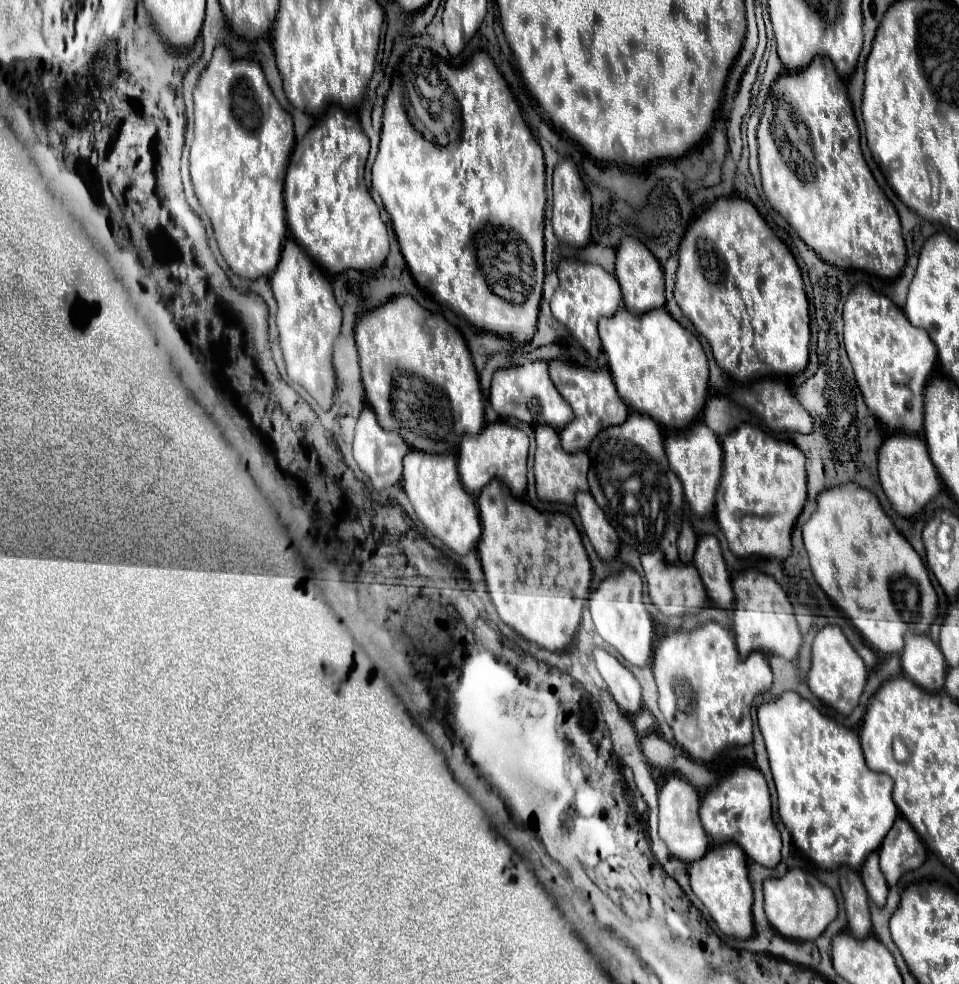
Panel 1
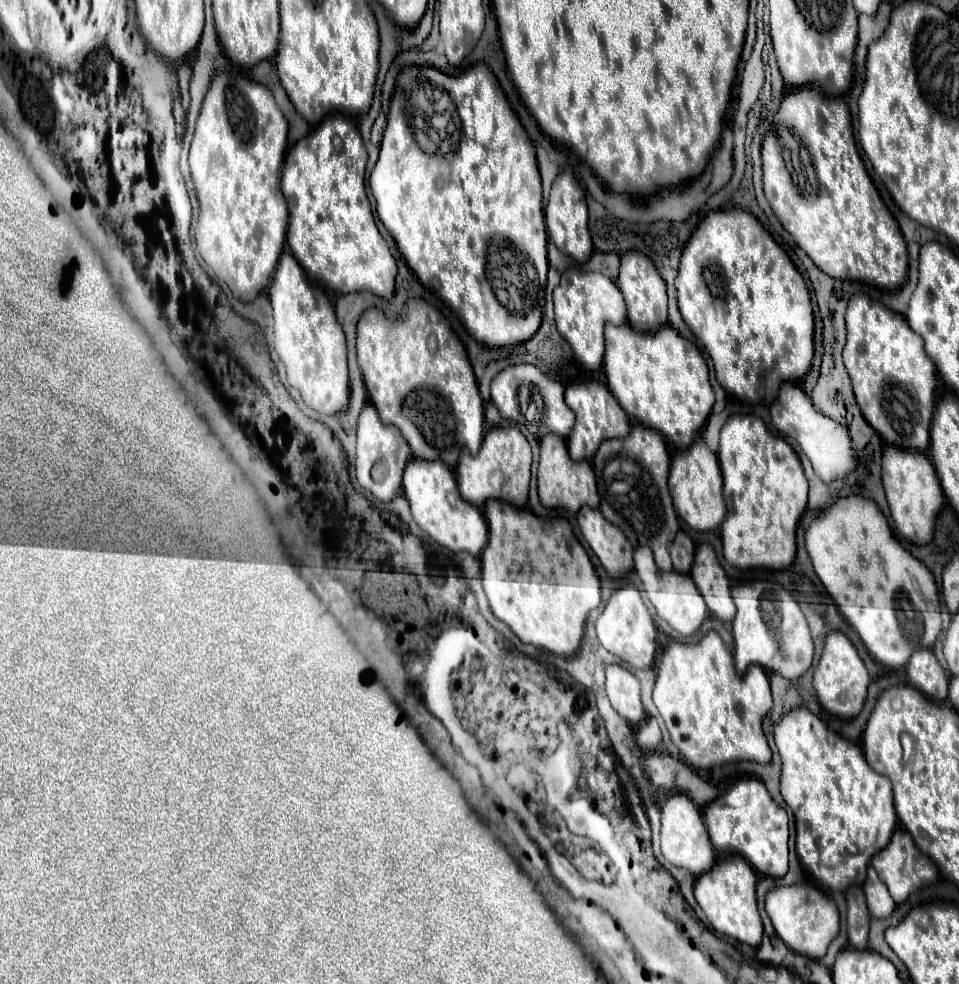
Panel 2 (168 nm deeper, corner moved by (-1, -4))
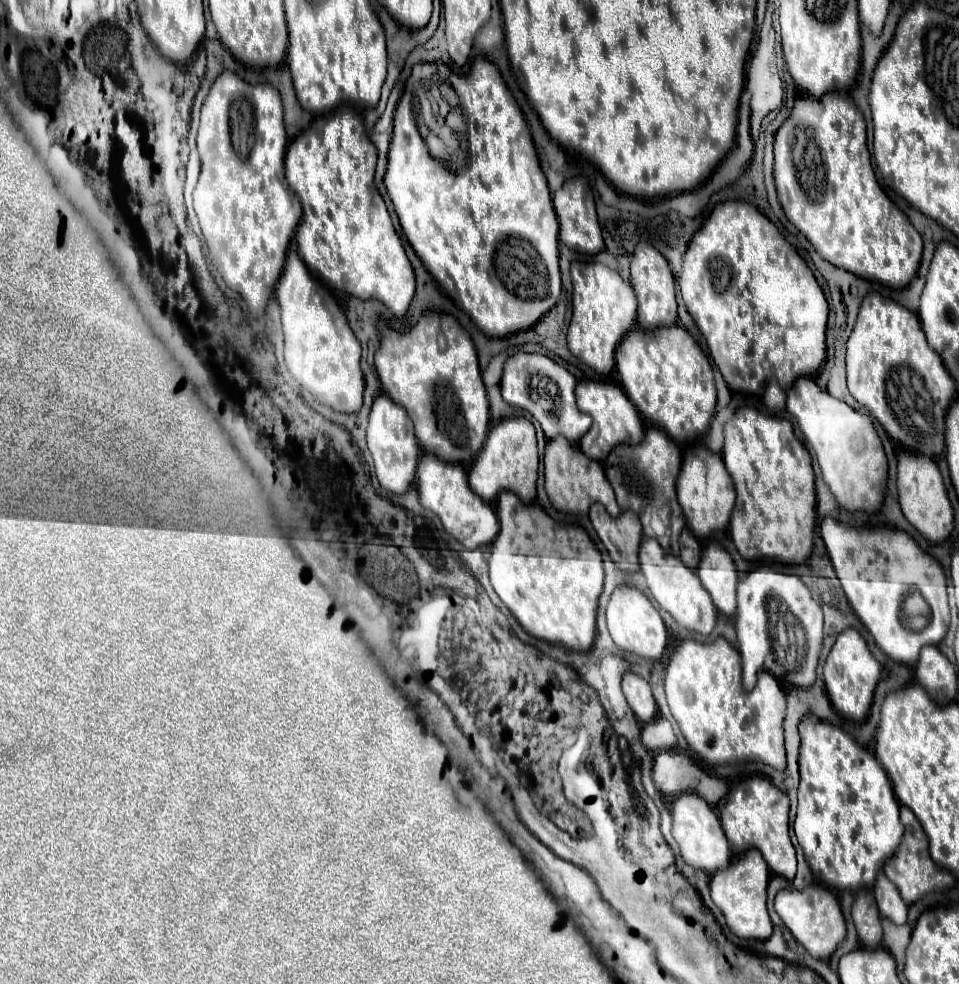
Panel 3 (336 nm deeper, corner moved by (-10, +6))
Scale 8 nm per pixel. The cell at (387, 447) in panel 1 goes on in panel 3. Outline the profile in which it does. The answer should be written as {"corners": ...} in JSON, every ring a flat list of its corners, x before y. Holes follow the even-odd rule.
{"corners":[[378,395,374,399,372,411,370,411,370,421,368,421,368,449,374,459,376,467,376,477,382,485,384,491,390,493,406,493,416,477,416,465,418,465,418,455,420,455,420,445,414,435,414,425,410,423,410,417,398,403,394,403,386,395]]}

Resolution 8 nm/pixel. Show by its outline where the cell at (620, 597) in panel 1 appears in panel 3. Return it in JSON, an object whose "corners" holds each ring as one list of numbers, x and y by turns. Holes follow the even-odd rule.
{"corners":[[618,587,610,597,610,603,606,609,606,621,608,621,608,631,620,649,644,659,654,659,654,661,662,657,666,649,666,639,668,639,666,625,660,613,654,609,654,605,648,601,648,597,642,591,634,587]]}

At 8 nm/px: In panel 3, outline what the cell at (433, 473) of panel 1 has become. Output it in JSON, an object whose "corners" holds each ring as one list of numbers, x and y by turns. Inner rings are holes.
{"corners":[[432,453,420,457,418,463,418,495,422,507,436,513,446,529,456,541,460,541,466,549,478,549,488,545,500,531,500,523,496,513,486,505,478,495,474,495,468,487,468,477,464,469,456,463,446,463]]}

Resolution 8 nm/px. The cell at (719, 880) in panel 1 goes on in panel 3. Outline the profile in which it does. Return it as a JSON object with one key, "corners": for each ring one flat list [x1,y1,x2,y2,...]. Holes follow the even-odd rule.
{"corners":[[750,849,748,853,744,853,736,861,732,861,730,867,716,871,712,875,712,881,710,881,712,899,718,905,718,909,724,913,730,931,736,933,738,937,766,941,772,935,772,921,766,911,768,879,770,879,770,871,758,849]]}

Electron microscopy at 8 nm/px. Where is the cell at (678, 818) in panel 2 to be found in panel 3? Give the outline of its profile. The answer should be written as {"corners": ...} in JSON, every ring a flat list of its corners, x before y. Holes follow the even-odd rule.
{"corners":[[682,793,672,805,672,819,674,819,672,837,680,845,682,859,690,867,702,869,706,873,714,873,714,871,720,871,722,867,728,867,730,845,728,845,726,835,722,831,720,819,716,817,716,813,710,809,710,805,702,797,698,797,694,793]]}

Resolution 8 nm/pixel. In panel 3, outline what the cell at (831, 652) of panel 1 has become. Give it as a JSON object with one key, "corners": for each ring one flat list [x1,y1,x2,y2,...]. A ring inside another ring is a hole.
{"corners":[[856,629,842,631,824,663,826,693,828,693,834,709,838,713,842,713,846,719,852,719,856,723,864,721,870,711,870,705,872,705,872,695,874,695,876,683,880,679,880,671,882,671,880,663,868,651,862,635]]}

